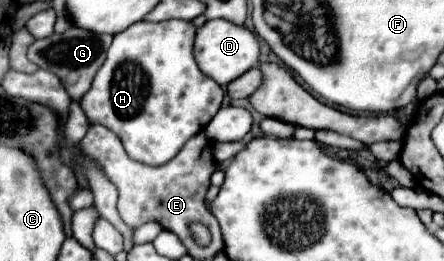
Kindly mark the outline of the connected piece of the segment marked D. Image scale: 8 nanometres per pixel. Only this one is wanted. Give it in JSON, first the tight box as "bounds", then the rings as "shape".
{"bounds":[193,20,259,86],"shape":[[[207,20],[197,30],[193,56],[203,74],[211,76],[219,86],[227,86],[231,80],[259,64],[259,42],[245,26],[235,26],[227,20]]]}

